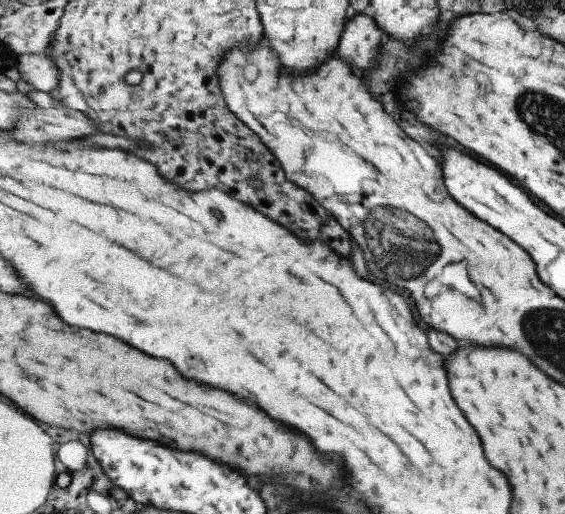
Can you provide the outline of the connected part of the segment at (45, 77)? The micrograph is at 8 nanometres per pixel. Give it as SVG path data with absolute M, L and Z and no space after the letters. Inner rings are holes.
M16 54L16 68L20 80L33 85L35 90L49 93L59 85L57 65L44 55Z

